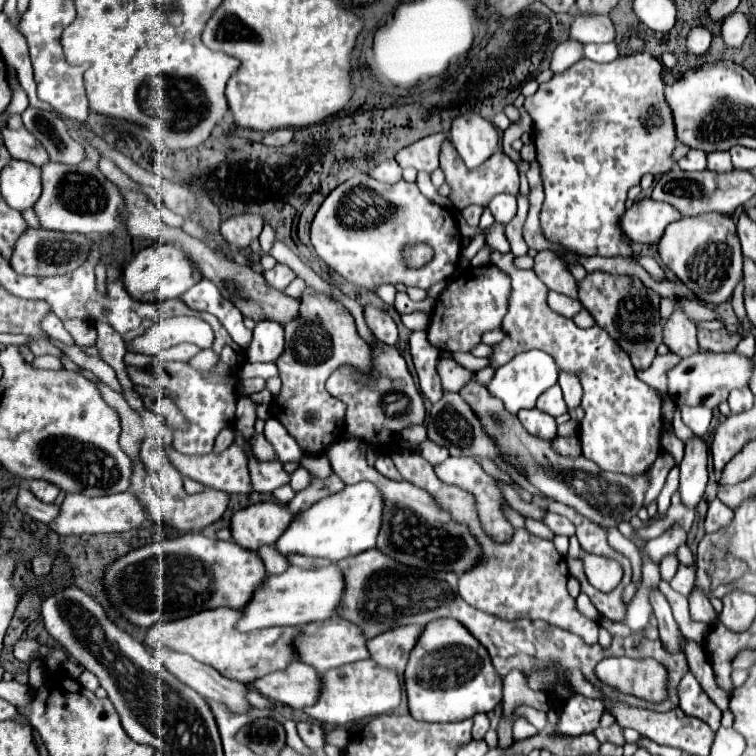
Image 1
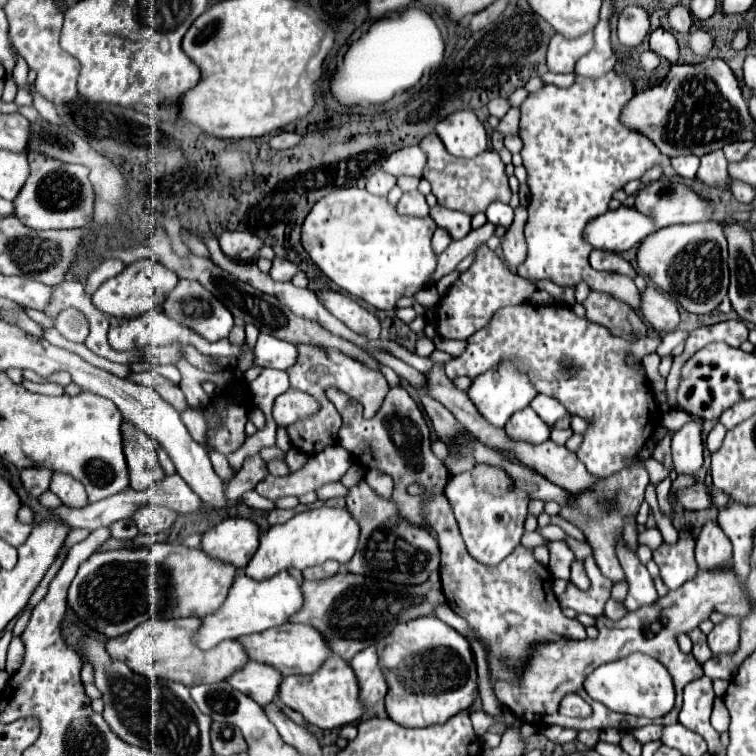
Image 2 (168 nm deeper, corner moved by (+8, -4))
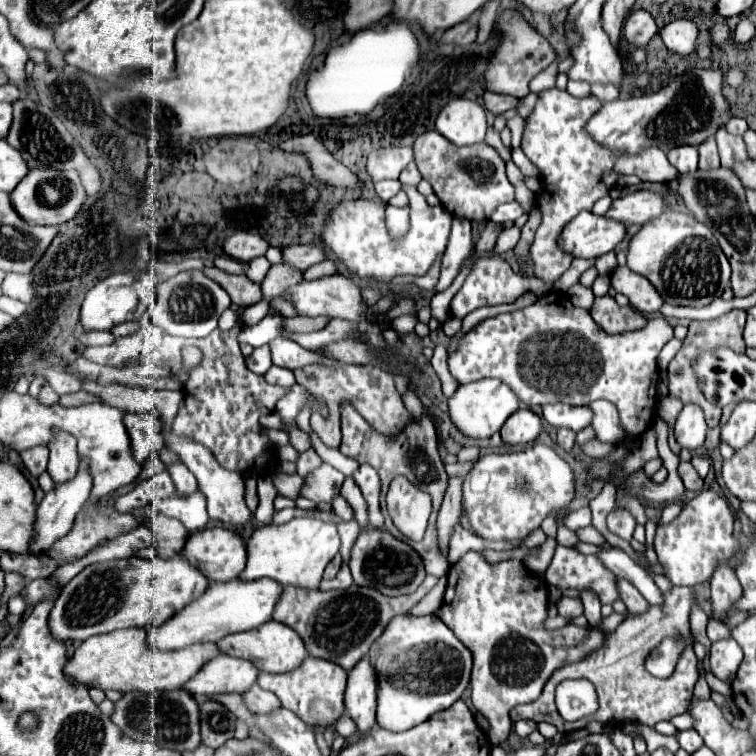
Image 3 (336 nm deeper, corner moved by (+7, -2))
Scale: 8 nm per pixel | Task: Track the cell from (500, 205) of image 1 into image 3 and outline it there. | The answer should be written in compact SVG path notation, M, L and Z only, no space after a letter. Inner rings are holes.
M514 200L514 202L508 202L508 204L500 204L492 216L494 222L508 222L508 220L516 220L524 214L522 206Z

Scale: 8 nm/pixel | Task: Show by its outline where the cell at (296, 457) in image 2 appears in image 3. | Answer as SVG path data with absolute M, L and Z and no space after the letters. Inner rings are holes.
M310 448L308 452L300 454L300 458L298 458L298 474L300 474L302 478L306 478L312 470L318 468L318 464L322 466L324 462L322 462L322 458L314 452L314 448Z

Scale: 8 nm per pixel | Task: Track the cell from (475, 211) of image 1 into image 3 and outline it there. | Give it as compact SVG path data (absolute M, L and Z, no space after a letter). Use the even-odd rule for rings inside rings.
M454 218L452 220L452 234L442 258L442 270L440 270L440 282L436 286L438 292L446 290L456 274L460 272L462 262L470 256L472 252L472 234L470 234L470 222Z

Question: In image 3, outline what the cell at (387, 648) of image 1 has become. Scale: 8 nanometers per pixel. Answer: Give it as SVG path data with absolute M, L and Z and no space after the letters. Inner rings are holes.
M366 658L348 674L344 706L348 716L356 722L358 734L366 734L376 724L376 674Z

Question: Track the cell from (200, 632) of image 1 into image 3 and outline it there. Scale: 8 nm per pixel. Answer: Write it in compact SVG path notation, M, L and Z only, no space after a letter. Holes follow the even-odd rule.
M116 630L104 636L84 640L66 662L66 676L82 682L86 688L118 692L158 692L182 688L210 658L220 654L216 644L194 644L172 652L146 650L146 630Z

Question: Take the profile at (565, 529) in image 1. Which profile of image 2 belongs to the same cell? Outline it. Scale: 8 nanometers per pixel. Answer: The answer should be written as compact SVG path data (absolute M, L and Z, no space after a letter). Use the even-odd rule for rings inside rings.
M565 536L565 540L563 540L573 552L575 552L575 558L577 560L583 560L585 556L589 556L591 554L591 550L589 550L589 546L587 546L587 542L579 542L579 540L575 540L573 536Z

